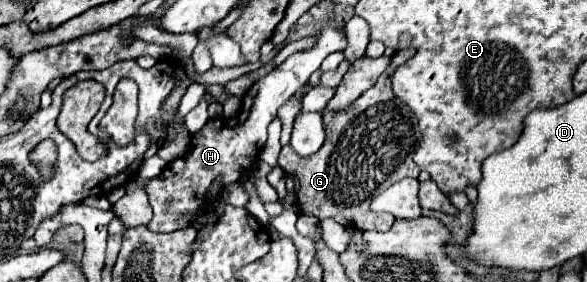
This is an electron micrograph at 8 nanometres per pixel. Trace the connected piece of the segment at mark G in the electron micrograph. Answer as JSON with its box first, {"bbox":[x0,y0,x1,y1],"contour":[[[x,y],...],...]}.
{"bbox":[278,47,420,231],"contour":[[[414,47],[398,51],[380,81],[342,113],[322,111],[326,119],[326,143],[316,155],[300,157],[290,145],[282,147],[278,165],[294,179],[302,213],[318,219],[332,217],[340,225],[360,231],[388,231],[392,227],[394,215],[374,213],[370,203],[386,187],[404,177],[418,177],[420,173],[420,167],[414,163],[414,151],[418,147],[414,147],[414,135],[410,135],[410,119],[398,111],[390,87],[396,69],[415,53]]]}

